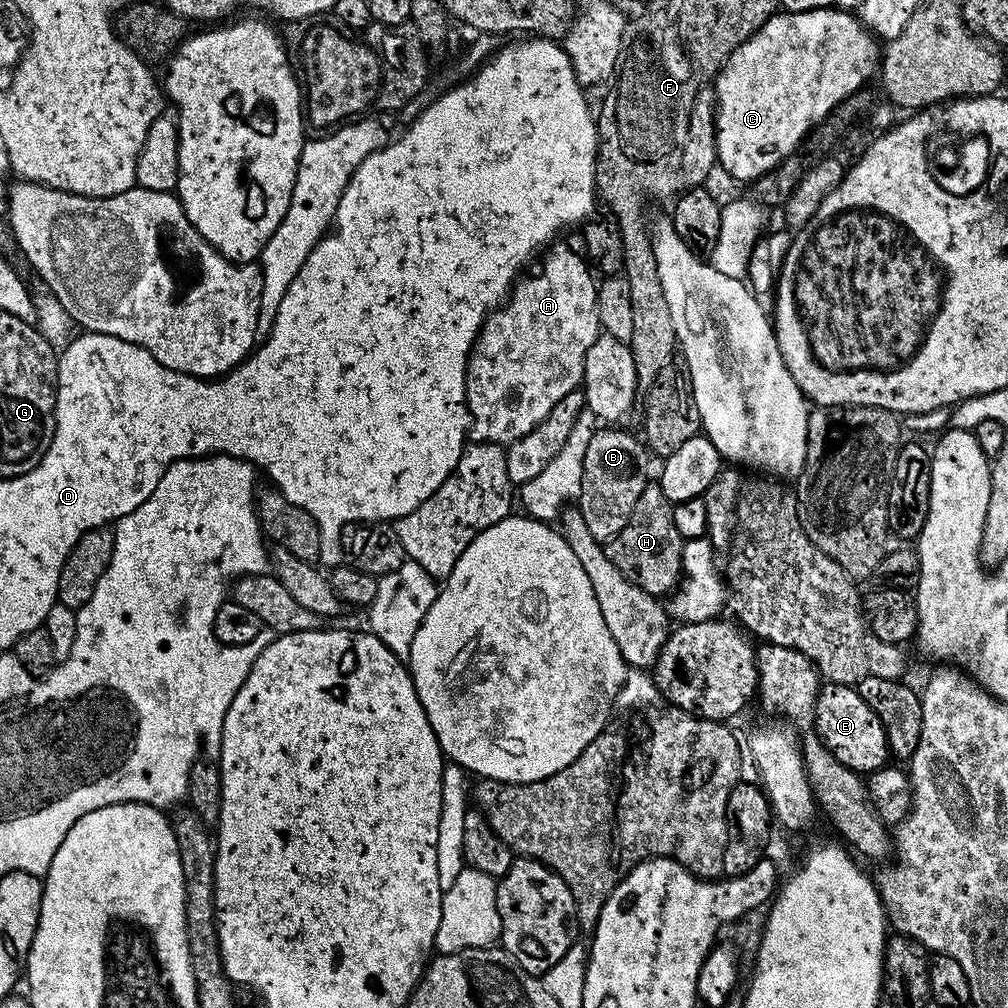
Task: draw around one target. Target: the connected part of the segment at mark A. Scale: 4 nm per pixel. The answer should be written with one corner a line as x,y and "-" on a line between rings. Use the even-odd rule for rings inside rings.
553,243
543,253
544,269
533,276
525,275
513,287
503,305
488,313
480,328
466,370
470,417
468,440
473,444
512,444
541,424
550,410
554,410
554,406
566,398
566,394
581,387
586,352
602,335
596,297
598,280
589,261
581,253
580,257
574,249
560,243

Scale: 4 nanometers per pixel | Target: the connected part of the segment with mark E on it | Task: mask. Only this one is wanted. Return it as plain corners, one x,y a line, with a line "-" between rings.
825,683
814,706
816,732
820,740
847,768
861,774
871,774
889,763
886,730
870,706
866,706
859,691
850,684

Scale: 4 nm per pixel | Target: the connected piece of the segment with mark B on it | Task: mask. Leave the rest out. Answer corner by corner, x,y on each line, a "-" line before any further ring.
620,426
597,427
594,438
586,450
586,462
582,462
582,486
578,507
582,522
594,534
594,538
607,542
630,522
634,502
638,502
642,490
650,483
648,476
650,453
639,435
631,436
623,432

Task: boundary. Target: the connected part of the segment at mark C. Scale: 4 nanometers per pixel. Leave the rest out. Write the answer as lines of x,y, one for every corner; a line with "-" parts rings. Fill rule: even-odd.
815,8
809,12
785,12
783,10
777,12
749,40
742,42
742,46
738,46
738,50
734,50
734,54
730,54
730,58
725,62
724,67
720,69
714,81
716,91
716,159
719,167
724,167
734,179
747,180
747,182
756,181
772,168
778,167
789,155
795,153
801,147
805,136
826,118
827,114
834,109
838,102
842,102
848,95
863,89
866,85
864,83
871,76
873,79
881,56
882,48
877,37
873,36
851,11
839,8

